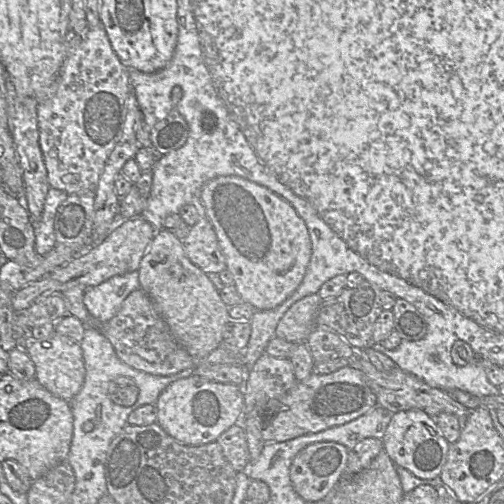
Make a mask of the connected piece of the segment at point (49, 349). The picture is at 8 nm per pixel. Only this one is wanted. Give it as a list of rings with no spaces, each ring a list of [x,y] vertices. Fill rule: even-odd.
[[[55,331],[45,340],[26,340],[26,351],[34,363],[36,379],[51,394],[70,401],[81,390],[85,367],[80,343]]]

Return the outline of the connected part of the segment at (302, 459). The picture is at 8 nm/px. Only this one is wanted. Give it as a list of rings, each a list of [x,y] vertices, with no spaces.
[[[315,442],[300,450],[290,465],[290,480],[297,494],[310,502],[328,499],[341,480],[348,451],[349,449],[337,442]]]

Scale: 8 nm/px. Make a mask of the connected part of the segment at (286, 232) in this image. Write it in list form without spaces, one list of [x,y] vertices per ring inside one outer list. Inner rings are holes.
[[[239,176],[208,181],[199,196],[205,207],[242,302],[271,310],[301,284],[311,258],[311,239],[295,208],[273,191]]]

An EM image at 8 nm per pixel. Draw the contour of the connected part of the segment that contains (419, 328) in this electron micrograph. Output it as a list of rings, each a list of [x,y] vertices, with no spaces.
[[[397,298],[392,308],[394,316],[394,331],[403,340],[419,340],[427,332],[427,324],[424,317],[408,301]]]

